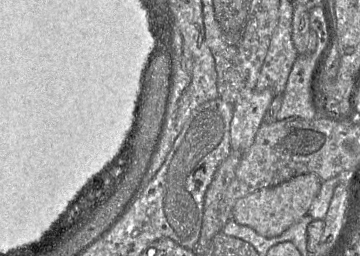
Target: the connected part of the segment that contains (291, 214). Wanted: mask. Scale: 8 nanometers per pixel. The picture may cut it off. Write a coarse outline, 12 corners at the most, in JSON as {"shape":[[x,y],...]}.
{"shape":[[309,173],[257,190],[232,218],[277,237],[308,214],[322,180]]}

